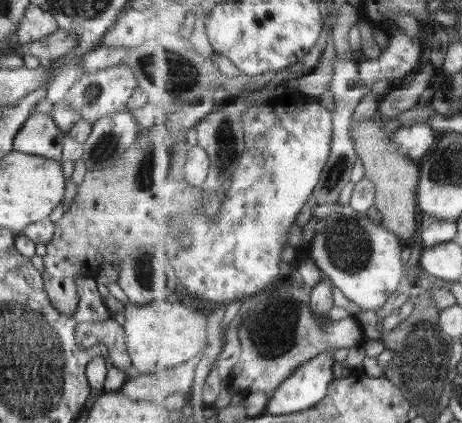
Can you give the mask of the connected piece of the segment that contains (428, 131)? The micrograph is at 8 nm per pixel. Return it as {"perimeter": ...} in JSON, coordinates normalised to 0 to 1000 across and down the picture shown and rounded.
{"perimeter":[[[929,291],[879,298],[864,305],[851,322],[866,355],[887,374],[905,378],[946,340],[950,312]]]}

